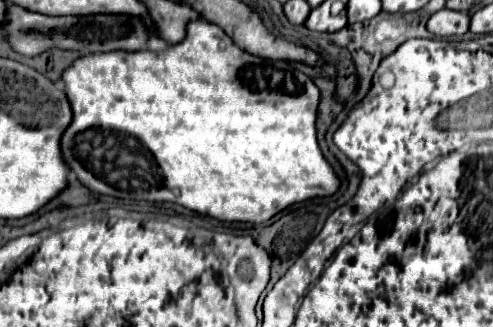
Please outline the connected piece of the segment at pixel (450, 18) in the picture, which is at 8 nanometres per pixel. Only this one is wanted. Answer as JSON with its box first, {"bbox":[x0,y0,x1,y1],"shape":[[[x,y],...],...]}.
{"bbox":[426,8,470,38],"shape":[[[442,8],[434,16],[430,16],[426,28],[434,36],[446,38],[446,36],[462,36],[462,34],[466,34],[468,32],[468,24],[470,24],[470,16],[468,14]]]}

